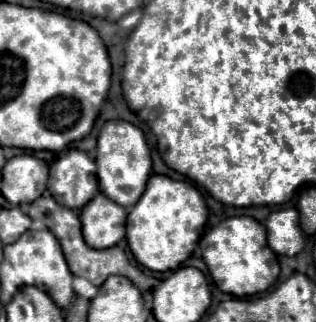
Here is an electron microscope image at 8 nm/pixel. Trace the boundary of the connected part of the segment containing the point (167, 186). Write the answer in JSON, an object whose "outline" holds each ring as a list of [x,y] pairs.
{"outline":[[[152,175],[144,195],[132,207],[126,221],[126,239],[136,261],[150,271],[178,269],[194,251],[204,225],[208,209],[202,193],[184,181],[174,181],[166,175]]]}

